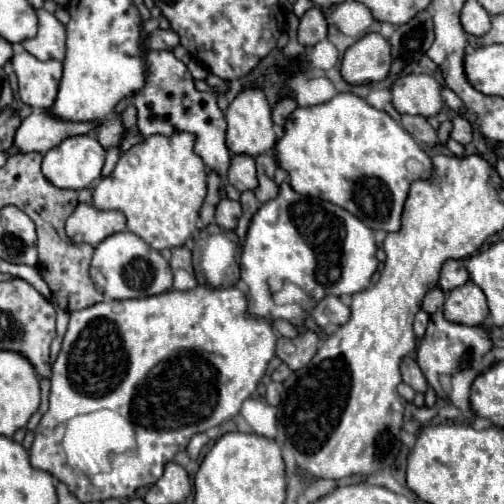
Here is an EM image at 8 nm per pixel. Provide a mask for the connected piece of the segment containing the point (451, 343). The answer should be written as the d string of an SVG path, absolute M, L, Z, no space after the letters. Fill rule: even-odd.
M438 310L430 316L426 334L420 340L420 346L416 350L416 362L440 398L450 400L454 406L462 410L470 410L470 402L468 402L470 386L474 378L482 374L484 368L480 362L482 362L482 356L490 352L490 348L492 348L492 342L488 340L486 332L480 326L472 328L472 326L448 322L444 314Z

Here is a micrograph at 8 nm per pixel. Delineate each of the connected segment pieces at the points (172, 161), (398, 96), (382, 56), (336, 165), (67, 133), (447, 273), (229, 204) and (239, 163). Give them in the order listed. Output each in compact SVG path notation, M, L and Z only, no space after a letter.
M178 132L174 136L154 134L142 140L140 144L126 150L120 162L114 168L114 174L100 178L98 186L92 192L94 206L98 210L120 210L126 216L126 226L130 232L138 234L156 250L184 246L192 236L198 220L198 210L206 196L206 166L200 156L194 154L194 136L188 132Z
M426 72L408 74L394 80L390 92L392 104L400 114L420 114L430 118L444 106L440 84L436 84L436 78Z
M370 32L346 50L342 58L342 76L350 84L378 82L388 76L390 64L390 42L382 34Z
M352 92L336 94L330 102L312 108L298 106L284 124L284 136L276 140L276 160L278 166L288 172L288 182L298 194L338 204L372 230L384 232L396 232L400 228L400 214L410 184L432 174L430 156L414 142L414 138L390 114L376 110Z
M32 112L28 118L22 120L14 146L18 152L46 152L54 146L58 146L64 138L76 136L76 134L88 134L90 128L94 128L96 122L66 122L50 116L44 112Z
M448 260L448 262L444 262L444 266L442 266L442 274L440 274L438 286L440 286L444 292L448 292L448 290L452 290L452 288L458 288L458 286L466 284L468 278L470 278L470 276L468 276L468 270L466 270L466 266L464 266L462 260Z
M222 198L218 202L218 208L216 208L216 224L224 230L234 230L236 228L236 222L240 218L240 204L236 200L230 200L230 198Z
M232 154L230 158L230 168L226 172L228 182L238 190L254 190L258 180L256 180L256 164L252 156L246 154Z

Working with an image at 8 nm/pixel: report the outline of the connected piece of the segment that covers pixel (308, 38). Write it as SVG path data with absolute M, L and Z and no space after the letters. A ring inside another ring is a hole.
M320 6L310 8L302 18L300 18L300 28L298 28L298 42L302 46L314 46L320 40L324 40L328 34L328 24L326 16Z

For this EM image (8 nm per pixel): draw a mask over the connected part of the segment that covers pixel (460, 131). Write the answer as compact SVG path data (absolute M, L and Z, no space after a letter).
M456 116L452 118L452 138L456 142L460 142L462 146L470 144L474 138L474 128L470 126L470 122L464 116Z

